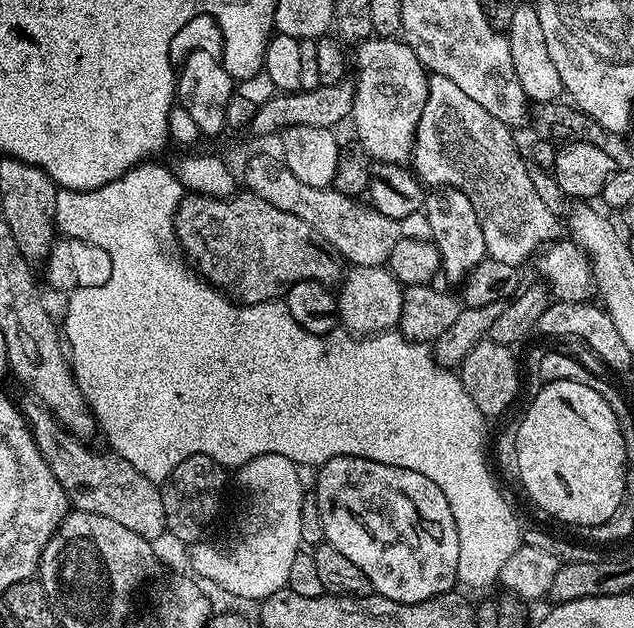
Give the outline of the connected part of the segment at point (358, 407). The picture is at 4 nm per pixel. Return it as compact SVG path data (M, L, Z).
M147 160L147 161L145 161L145 162L140 162L140 163L138 163L138 165L136 165L136 166L133 166L133 168L131 168L131 170L130 170L130 171L128 171L128 173L126 173L126 174L125 174L125 175L124 175L124 176L120 176L120 177L119 177L119 178L117 178L117 180L116 180L116 181L114 181L114 182L109 182L109 183L108 183L108 184L104 184L104 185L103 185L103 186L101 186L101 187L100 187L100 188L96 188L96 189L95 189L95 190L64 190L64 189L59 189L59 192L58 192L58 195L57 195L57 196L56 196L56 220L55 220L55 221L54 221L54 225L55 225L55 227L57 227L57 229L58 229L58 230L59 230L59 231L61 231L61 233L62 233L62 234L63 234L63 235L65 235L65 237L67 237L67 238L79 238L79 239L80 239L80 240L84 240L84 241L85 241L85 242L90 242L90 243L91 243L91 244L93 244L93 246L99 246L99 247L100 247L100 248L104 248L104 249L105 249L105 250L107 250L107 251L108 251L108 253L110 253L110 274L109 274L109 276L108 276L108 277L107 277L107 278L106 278L106 281L105 281L105 282L99 282L99 283L98 283L98 285L97 285L97 286L79 286L79 287L78 287L78 289L77 289L77 290L75 290L75 291L73 291L73 293L71 293L71 294L70 294L70 295L69 295L69 297L67 297L67 298L70 298L70 299L68 299L68 300L67 300L67 302L66 302L66 319L64 319L64 320L63 320L63 319L61 319L61 322L60 322L60 326L61 326L61 329L62 329L62 330L63 330L63 331L64 331L64 342L65 342L65 345L66 345L66 346L67 346L67 347L68 347L68 357L69 357L69 359L70 359L70 364L71 364L71 366L73 366L73 368L74 368L74 378L75 378L75 379L76 379L76 381L78 381L78 387L79 387L79 388L80 388L80 392L81 392L81 393L82 393L82 395L83 395L83 396L84 396L84 397L85 397L85 398L86 398L86 402L87 402L87 404L88 404L88 405L90 405L90 411L91 411L91 412L93 412L93 414L94 414L94 419L95 419L95 420L97 420L97 422L98 422L98 430L99 430L99 431L101 431L101 433L103 433L103 432L104 432L104 433L106 433L106 442L107 442L107 444L108 444L108 445L110 445L110 446L107 446L107 447L109 447L109 449L110 449L110 450L111 450L111 451L113 451L113 453L116 453L116 454L119 454L119 455L120 455L120 457L122 457L122 458L123 458L123 459L124 459L124 460L128 460L128 464L132 464L132 468L136 468L136 472L144 472L144 476L148 476L148 480L152 480L152 481L153 481L153 482L157 482L157 483L159 483L159 484L161 484L161 483L163 483L163 482L165 482L165 480L166 480L166 477L167 477L167 476L168 476L168 475L169 475L169 474L170 474L170 473L171 473L171 472L172 472L172 468L176 468L176 464L180 464L180 463L181 463L181 462L183 462L183 461L184 461L184 460L188 460L188 459L189 459L189 458L191 458L191 457L192 457L192 456L196 456L196 455L197 455L197 454L203 454L203 455L204 455L204 456L212 456L212 460L216 460L216 461L217 461L217 462L218 462L218 463L219 463L219 464L220 464L220 465L222 465L222 466L225 466L225 467L227 467L227 468L237 468L237 467L240 467L240 466L243 466L243 464L244 464L244 463L245 463L245 462L247 462L247 461L248 461L248 460L252 460L252 459L253 459L253 458L255 458L255 457L256 457L256 456L264 456L264 455L265 455L265 454L275 454L275 455L276 455L276 456L288 456L288 460L292 460L292 461L293 461L293 462L297 462L297 463L298 463L298 465L299 465L299 467L302 467L302 468L306 468L306 466L311 466L311 468L317 468L317 467L320 467L320 466L322 466L322 465L324 465L324 464L325 464L325 463L326 463L326 462L327 462L327 461L328 461L328 460L332 460L332 459L333 459L333 458L335 458L335 457L336 457L336 456L360 456L360 457L361 457L361 458L367 458L367 459L368 459L368 460L376 460L376 461L377 461L377 462L379 462L379 463L380 463L380 464L392 464L392 465L393 465L393 466L395 466L395 467L396 467L396 468L408 468L408 469L409 469L409 470L411 470L411 471L412 471L412 472L420 472L420 473L421 473L421 474L423 474L423 475L424 475L424 476L428 476L428 480L432 480L432 484L436 484L436 488L440 488L440 492L444 492L444 500L448 500L448 505L449 505L449 507L450 507L450 509L451 509L451 510L452 510L452 517L453 517L453 519L454 519L454 521L455 521L455 524L456 524L456 531L457 531L457 535L458 535L458 537L459 537L459 546L460 546L460 552L459 552L459 568L458 568L458 576L457 576L457 581L458 581L458 582L459 582L459 583L461 583L461 585L462 585L462 586L463 586L463 584L464 584L464 585L466 585L466 586L467 586L467 588L468 588L468 589L470 589L470 590L482 590L482 589L483 589L483 590L482 590L482 591L485 591L485 590L486 590L486 589L487 589L487 588L490 588L490 587L486 587L486 588L485 588L485 586L490 586L490 585L492 585L492 584L493 584L493 582L495 582L495 583L497 583L497 582L498 582L498 581L499 581L499 578L500 578L500 577L501 577L501 574L502 574L502 569L503 569L503 568L504 568L504 564L505 564L505 562L506 562L506 561L508 561L508 559L509 559L509 558L510 558L510 557L512 557L512 552L516 552L516 551L517 551L517 550L518 550L518 548L519 548L519 546L521 546L521 545L523 545L523 543L522 543L522 533L523 533L523 531L524 531L524 526L523 526L523 524L522 524L522 525L521 525L521 524L520 524L520 523L518 523L518 518L517 518L517 516L516 516L516 515L514 515L514 510L513 510L513 508L512 508L512 507L510 507L510 502L509 502L509 500L508 500L508 499L506 499L506 498L505 498L505 496L504 496L504 495L502 495L502 494L501 494L501 492L500 492L500 491L498 491L498 486L497 486L497 484L496 484L496 483L494 483L494 478L493 478L493 476L492 476L492 475L490 475L490 466L489 466L489 464L488 464L488 463L486 463L486 454L485 454L485 450L486 450L486 422L488 422L488 418L487 418L487 415L484 415L484 414L482 414L482 413L481 413L481 412L480 412L480 408L476 408L476 404L475 404L475 403L473 403L473 401L472 401L472 396L468 396L468 392L464 392L464 388L463 388L463 387L462 387L462 380L461 380L461 377L459 377L459 375L458 375L458 374L457 374L457 373L455 373L455 371L454 371L454 370L453 370L453 369L450 369L450 368L447 368L447 367L444 367L444 366L442 366L442 365L440 365L440 363L438 363L438 362L437 362L437 361L436 361L436 360L435 360L435 358L434 358L434 355L433 355L433 353L432 353L432 350L431 350L431 347L430 347L430 346L429 346L429 345L427 345L427 343L424 343L424 342L413 342L413 340L412 340L412 339L411 339L411 338L405 338L405 337L404 337L404 335L402 335L402 334L401 334L401 332L399 332L399 331L398 331L398 330L397 330L397 329L392 329L392 330L385 330L385 332L383 332L383 334L367 334L367 335L365 335L365 336L359 336L359 335L357 335L357 334L352 334L352 333L349 333L349 332L347 332L347 331L346 331L346 330L345 330L345 329L342 329L342 328L339 328L339 329L337 329L337 330L334 330L334 331L332 331L332 333L330 333L330 334L313 334L313 333L312 333L312 332L308 332L308 331L307 331L307 330L305 330L305 329L304 329L304 328L300 328L300 324L296 324L296 320L292 320L292 312L288 312L288 308L287 308L287 307L286 307L286 304L285 304L285 301L282 301L282 300L279 300L279 301L276 301L276 302L261 302L261 303L260 303L260 304L252 304L252 305L251 305L251 306L248 306L248 305L245 305L245 304L239 304L239 303L237 303L237 302L235 302L235 301L233 301L233 300L231 300L231 299L230 299L230 298L229 298L229 297L227 297L227 295L225 295L225 294L223 294L223 293L222 293L222 291L220 291L220 290L218 290L218 289L217 289L217 288L215 288L215 287L214 287L214 286L211 286L211 285L210 285L210 283L209 283L209 282L207 282L207 281L206 281L206 279L205 279L205 278L203 278L203 277L201 277L201 276L199 276L199 275L198 275L198 274L197 274L197 273L195 273L195 271L194 271L194 270L193 270L193 269L191 269L191 267L190 267L190 266L189 266L189 265L187 265L187 263L186 263L186 262L185 262L185 261L183 261L183 259L182 259L182 258L181 258L181 257L179 257L179 255L178 255L178 254L177 254L177 253L175 253L175 254L176 254L176 255L174 255L174 254L173 254L173 252L172 252L172 251L170 251L170 242L171 242L171 246L172 246L172 238L171 238L171 235L173 235L173 232L174 232L174 213L175 213L175 212L176 212L176 211L178 211L178 206L179 206L179 204L180 204L180 203L181 203L181 202L182 202L182 200L183 200L183 197L184 197L184 187L183 187L183 185L182 185L182 181L180 181L180 180L179 180L179 179L178 179L178 176L177 176L177 173L175 173L175 171L174 171L174 170L173 170L173 169L171 169L171 167L170 167L170 170L169 170L169 168L168 168L168 167L166 167L166 166L161 166L161 164L160 164L160 163L158 163L158 160Z

